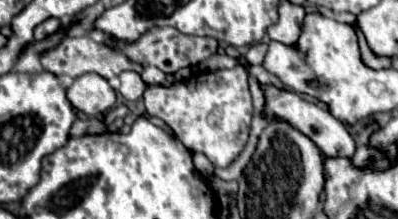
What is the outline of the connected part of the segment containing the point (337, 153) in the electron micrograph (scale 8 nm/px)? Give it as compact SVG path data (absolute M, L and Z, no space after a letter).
M263 85L263 89L265 89L265 95L267 95L267 115L269 117L281 117L281 119L289 121L295 129L301 129L301 133L305 133L307 137L311 137L311 141L327 157L345 157L345 159L351 159L355 155L355 141L353 141L353 137L349 135L349 131L345 129L345 125L341 121L337 121L331 113L319 109L313 103L303 101L295 93L281 91L281 89L267 87L267 85Z

